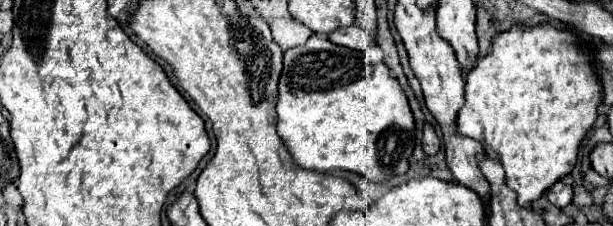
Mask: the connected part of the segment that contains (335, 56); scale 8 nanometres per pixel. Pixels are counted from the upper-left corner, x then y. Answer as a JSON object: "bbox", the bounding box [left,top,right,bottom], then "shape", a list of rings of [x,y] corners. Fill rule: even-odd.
{"bbox":[278,35,414,181],"shape":[[[312,35],[304,45],[284,53],[278,89],[278,135],[288,143],[288,149],[300,167],[322,173],[334,169],[356,171],[368,181],[384,181],[392,175],[406,173],[408,155],[412,155],[414,149],[414,117],[404,91],[382,61],[368,63],[364,53],[340,47],[326,37]]]}

